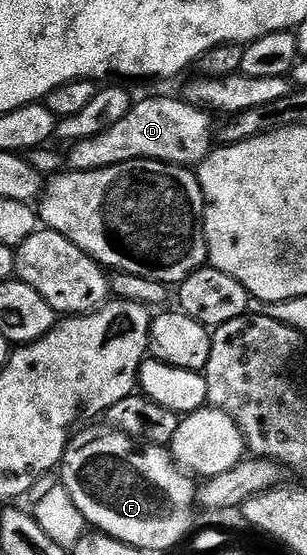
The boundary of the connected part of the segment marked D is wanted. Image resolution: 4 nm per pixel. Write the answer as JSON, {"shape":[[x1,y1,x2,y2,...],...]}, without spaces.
{"shape":[[144,99,133,102,130,113,118,121,109,131,103,131,92,139,81,139,73,142,72,148,66,151,66,167,68,171,97,171,107,167,117,167,119,163,134,163,137,161,151,161,153,163,166,163,174,167,185,169,195,168,204,162,214,150,214,127,212,131,213,116,207,110,192,106,180,99]]}

